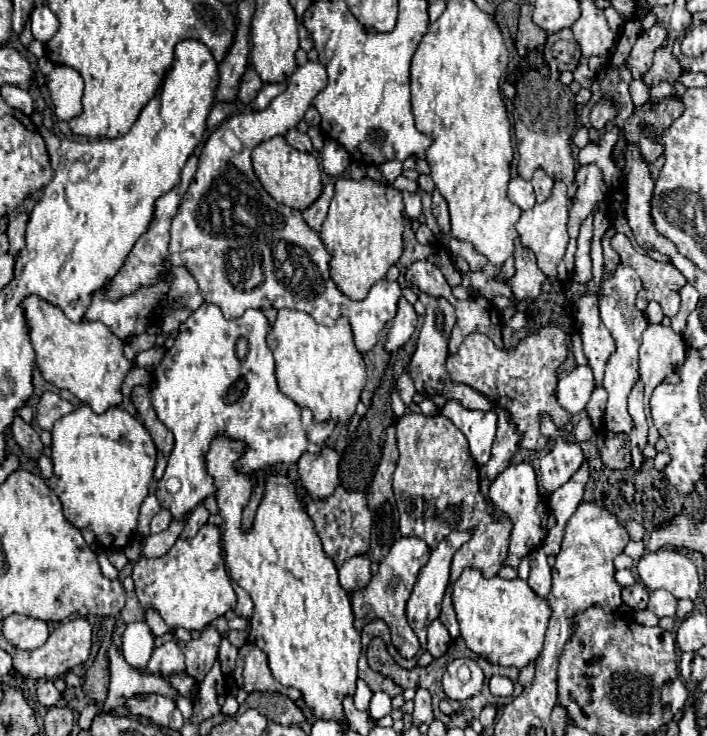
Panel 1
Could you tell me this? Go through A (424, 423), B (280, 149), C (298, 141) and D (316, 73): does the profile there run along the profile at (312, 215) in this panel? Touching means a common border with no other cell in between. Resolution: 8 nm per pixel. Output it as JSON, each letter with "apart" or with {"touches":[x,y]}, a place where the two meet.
{"A":"apart","B":{"touches":[315,199]},"C":"apart","D":{"touches":[307,223]}}

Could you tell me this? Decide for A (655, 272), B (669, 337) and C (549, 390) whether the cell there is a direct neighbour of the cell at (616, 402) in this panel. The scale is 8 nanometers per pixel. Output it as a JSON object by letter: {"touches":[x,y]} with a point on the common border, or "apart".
{"A":{"touches":[641,284]},"B":{"touches":[639,349]},"C":"apart"}

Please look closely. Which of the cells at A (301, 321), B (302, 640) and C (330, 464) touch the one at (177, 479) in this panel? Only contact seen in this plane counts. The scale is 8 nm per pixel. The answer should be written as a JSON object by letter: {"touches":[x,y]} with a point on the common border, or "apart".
{"A":{"touches":[275,373]},"B":{"touches":[233,463]},"C":{"touches":[307,452]}}

